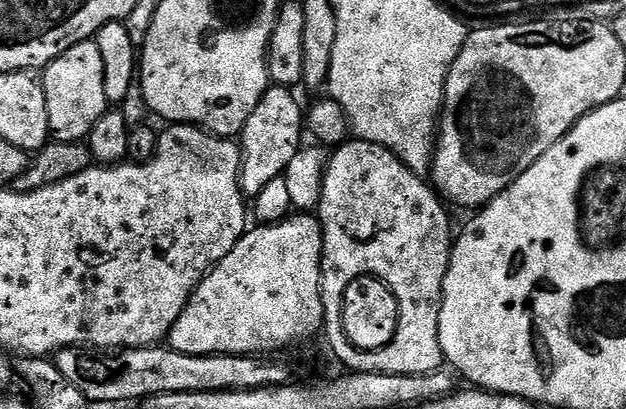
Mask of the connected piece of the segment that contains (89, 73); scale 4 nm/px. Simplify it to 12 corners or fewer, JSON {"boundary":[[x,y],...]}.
{"boundary":[[93,40],[40,76],[50,135],[82,142],[108,111]]}

